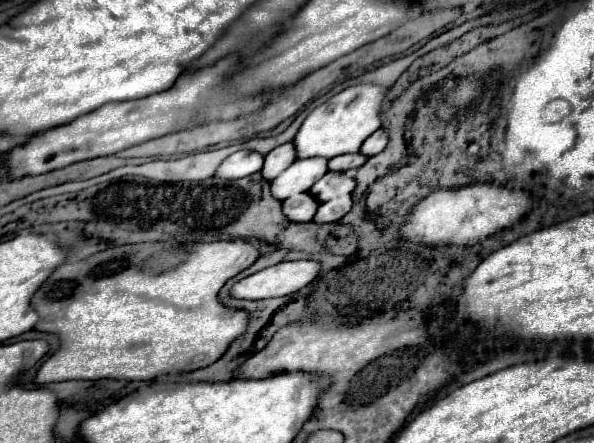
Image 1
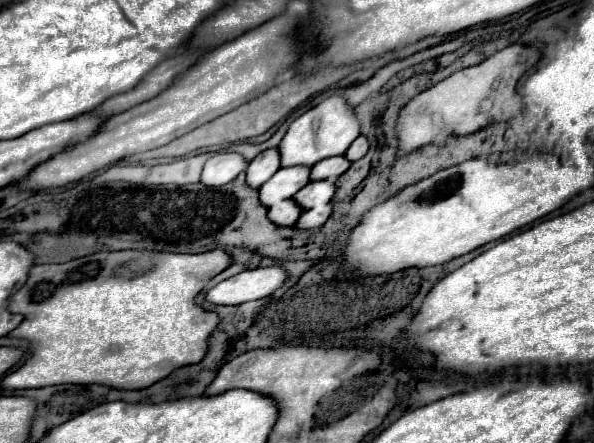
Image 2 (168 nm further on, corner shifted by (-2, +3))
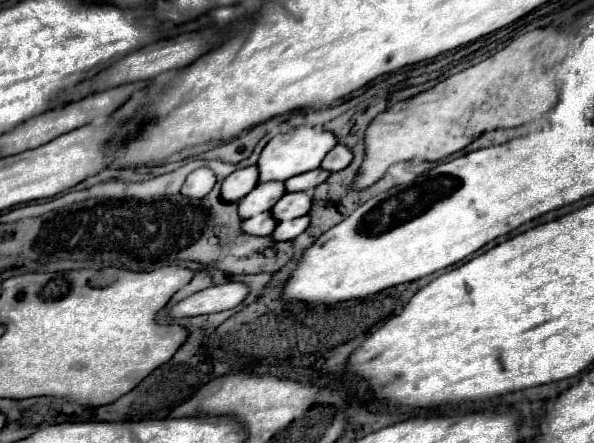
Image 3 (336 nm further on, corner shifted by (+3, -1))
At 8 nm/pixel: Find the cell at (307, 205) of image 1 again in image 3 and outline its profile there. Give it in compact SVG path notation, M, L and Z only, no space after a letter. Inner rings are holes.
M270 211L258 213L250 219L246 219L242 223L242 229L250 235L272 235L274 229L276 229L276 219L270 215Z

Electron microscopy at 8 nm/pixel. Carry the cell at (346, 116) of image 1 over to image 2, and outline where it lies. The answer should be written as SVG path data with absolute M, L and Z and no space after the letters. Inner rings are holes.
M331 95L325 101L321 101L317 107L299 115L289 125L285 137L277 147L281 155L281 167L295 167L295 165L311 167L321 159L343 155L351 145L351 141L355 141L355 137L359 137L359 121L353 113L353 107L349 107L343 97Z

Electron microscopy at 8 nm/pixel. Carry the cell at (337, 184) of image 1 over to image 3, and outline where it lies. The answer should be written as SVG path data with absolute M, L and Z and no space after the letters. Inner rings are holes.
M298 191L298 193L286 193L274 207L272 215L276 221L288 221L306 215L312 209L312 193L310 191Z

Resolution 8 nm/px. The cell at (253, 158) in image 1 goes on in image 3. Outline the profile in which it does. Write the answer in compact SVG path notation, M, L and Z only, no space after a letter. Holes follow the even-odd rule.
M200 167L188 175L180 193L186 197L202 197L212 191L214 183L216 183L216 173L208 167Z

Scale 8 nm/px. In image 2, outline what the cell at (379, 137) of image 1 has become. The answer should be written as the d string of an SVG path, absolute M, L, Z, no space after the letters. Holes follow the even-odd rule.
M359 135L359 137L351 143L351 147L345 151L345 159L349 159L349 161L357 161L357 159L361 159L361 157L367 153L367 149L369 149L367 139L365 139L363 135Z

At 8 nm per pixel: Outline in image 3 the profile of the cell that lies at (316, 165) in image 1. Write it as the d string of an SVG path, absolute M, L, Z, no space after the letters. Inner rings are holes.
M268 181L268 183L256 185L254 191L250 191L244 199L240 199L240 215L248 219L262 211L270 211L284 193L286 193L286 187L282 181Z

